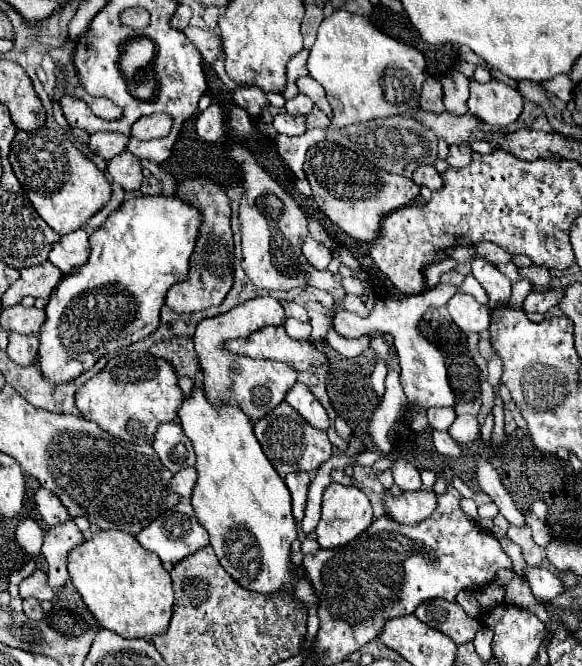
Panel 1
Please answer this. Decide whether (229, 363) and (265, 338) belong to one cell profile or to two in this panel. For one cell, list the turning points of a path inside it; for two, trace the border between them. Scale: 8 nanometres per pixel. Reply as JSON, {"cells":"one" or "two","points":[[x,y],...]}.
{"cells":"two","points":[[284,325],[265,326],[246,338],[227,340],[222,347],[228,353],[239,356],[284,362],[298,372]]}

